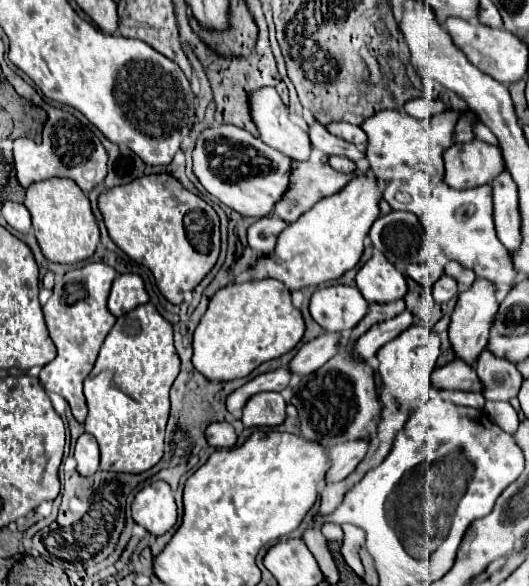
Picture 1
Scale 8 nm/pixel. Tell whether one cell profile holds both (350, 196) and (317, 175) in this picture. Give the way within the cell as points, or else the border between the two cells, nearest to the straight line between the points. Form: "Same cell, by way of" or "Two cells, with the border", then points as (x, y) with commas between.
Two cells, with the border (287, 225), (296, 222), (318, 200), (336, 195), (360, 174)

